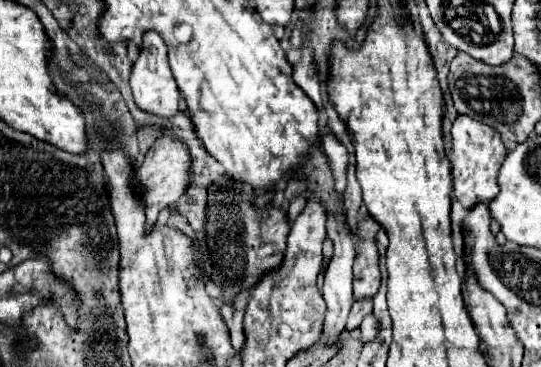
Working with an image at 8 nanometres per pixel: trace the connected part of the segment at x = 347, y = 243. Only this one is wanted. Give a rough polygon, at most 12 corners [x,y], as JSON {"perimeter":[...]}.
{"perimeter":[[332,216],[334,256],[324,274],[324,342],[344,330],[354,304],[350,228]]}

